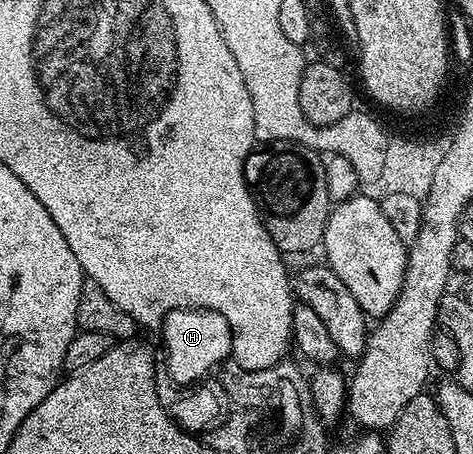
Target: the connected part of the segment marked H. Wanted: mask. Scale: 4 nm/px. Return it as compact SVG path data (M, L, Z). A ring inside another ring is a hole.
M186 307L170 310L163 319L160 334L164 337L164 358L168 365L168 375L179 386L203 380L208 373L207 369L214 366L217 368L232 353L231 326L228 325L227 318L216 310Z

